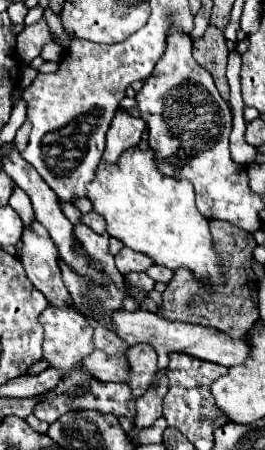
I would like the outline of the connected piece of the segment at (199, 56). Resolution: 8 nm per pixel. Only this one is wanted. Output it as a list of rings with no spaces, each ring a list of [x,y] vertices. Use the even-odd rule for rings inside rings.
[[[209,24],[205,34],[201,38],[193,40],[193,58],[213,76],[213,80],[225,100],[229,98],[229,84],[225,78],[227,56],[229,56],[229,48],[225,44],[223,30],[217,28],[215,24]]]

